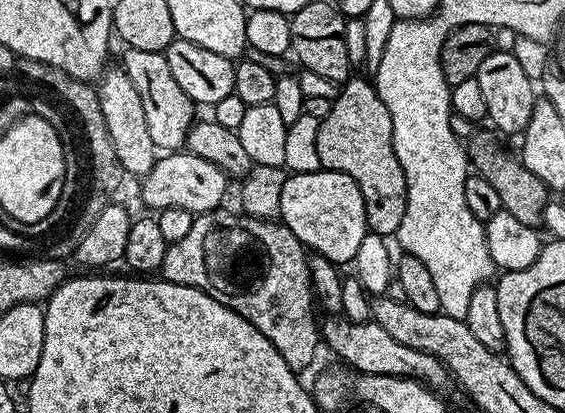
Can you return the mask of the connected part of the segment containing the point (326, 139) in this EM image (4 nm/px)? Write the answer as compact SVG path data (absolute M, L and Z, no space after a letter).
M350 78L340 88L341 91L329 105L329 111L317 127L317 159L322 168L335 173L347 173L355 185L359 185L359 193L363 193L363 209L367 217L367 228L372 234L382 237L396 236L399 221L403 221L405 212L405 174L399 165L399 157L395 157L393 148L393 126L391 113L387 113L387 105L379 97L376 86L365 79Z

